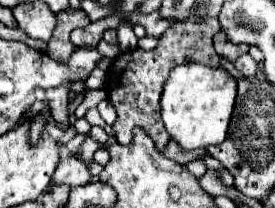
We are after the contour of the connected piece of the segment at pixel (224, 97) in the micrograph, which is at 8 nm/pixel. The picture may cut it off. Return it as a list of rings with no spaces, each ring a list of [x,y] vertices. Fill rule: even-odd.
[[[182,64],[170,72],[162,92],[162,122],[170,138],[182,150],[196,150],[222,144],[228,134],[230,116],[234,110],[236,82],[222,68],[208,68],[202,64]]]

